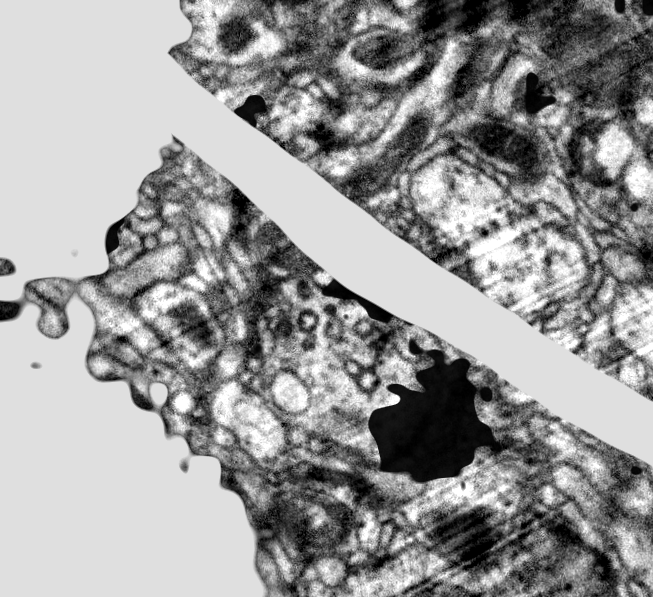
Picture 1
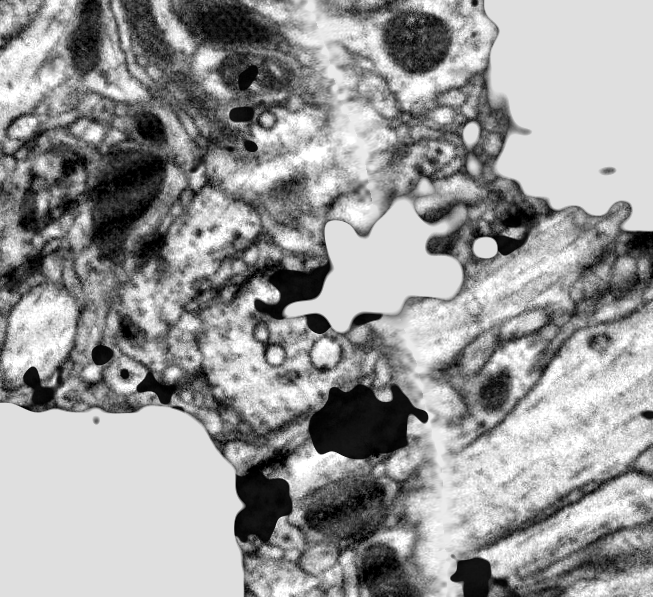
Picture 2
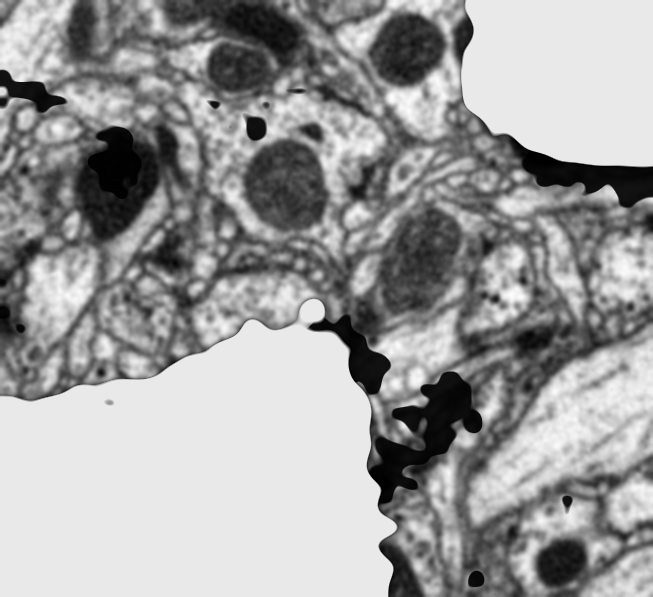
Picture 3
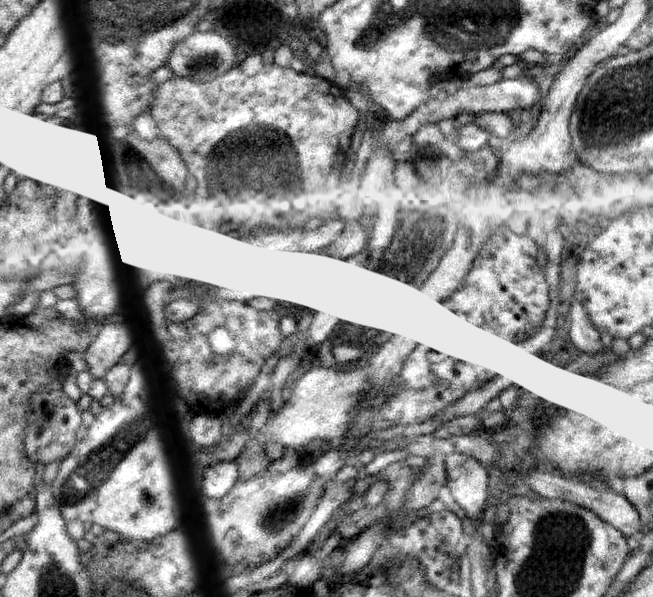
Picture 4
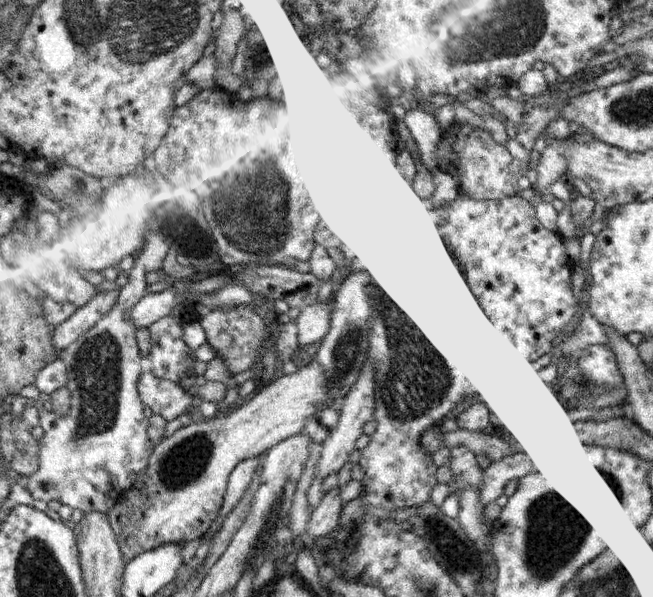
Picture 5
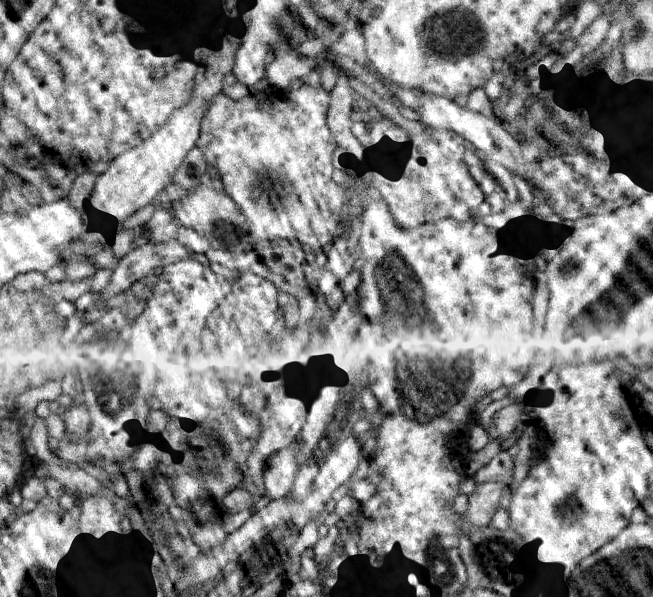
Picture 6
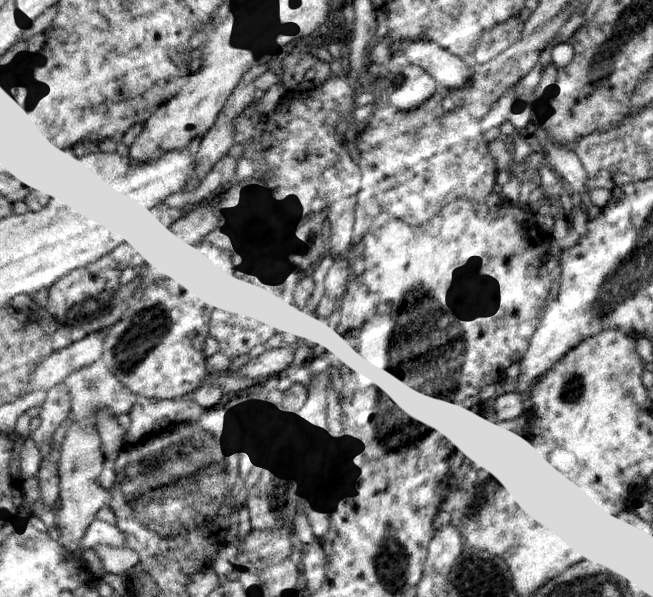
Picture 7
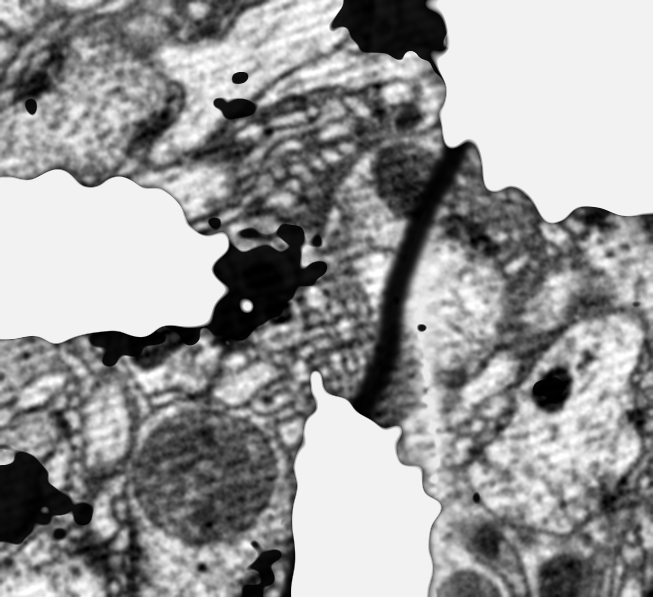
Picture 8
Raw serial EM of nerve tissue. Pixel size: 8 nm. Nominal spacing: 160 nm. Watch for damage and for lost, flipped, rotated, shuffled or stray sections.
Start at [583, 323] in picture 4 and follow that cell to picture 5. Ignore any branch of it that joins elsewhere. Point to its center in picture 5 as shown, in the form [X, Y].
[641, 382]

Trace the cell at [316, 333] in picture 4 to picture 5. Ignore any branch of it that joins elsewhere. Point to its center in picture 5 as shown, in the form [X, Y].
[312, 324]

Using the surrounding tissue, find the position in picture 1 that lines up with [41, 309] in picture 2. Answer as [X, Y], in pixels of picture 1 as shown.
[626, 283]

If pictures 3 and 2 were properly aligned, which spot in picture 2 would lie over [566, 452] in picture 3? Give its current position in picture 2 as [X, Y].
[564, 443]

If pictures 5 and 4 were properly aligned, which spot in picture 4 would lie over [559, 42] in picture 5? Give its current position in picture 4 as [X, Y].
[527, 31]

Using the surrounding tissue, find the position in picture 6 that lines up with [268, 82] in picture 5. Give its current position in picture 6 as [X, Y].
[285, 65]

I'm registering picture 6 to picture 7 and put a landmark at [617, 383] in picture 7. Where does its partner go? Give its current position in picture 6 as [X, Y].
[614, 400]

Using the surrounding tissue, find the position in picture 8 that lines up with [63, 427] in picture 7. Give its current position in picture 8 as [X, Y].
[90, 419]

